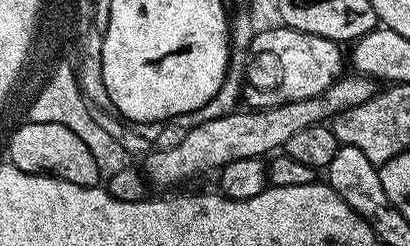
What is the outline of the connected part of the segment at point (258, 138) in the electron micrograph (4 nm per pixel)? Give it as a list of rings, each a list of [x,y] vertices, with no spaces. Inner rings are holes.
[[[358,72],[338,77],[327,91],[315,95],[311,99],[285,101],[282,105],[272,105],[270,109],[249,109],[223,115],[219,119],[198,121],[174,145],[166,149],[154,148],[144,158],[143,173],[153,185],[177,185],[180,181],[189,181],[200,173],[219,171],[227,163],[235,163],[239,159],[265,159],[278,151],[284,150],[287,139],[303,127],[311,127],[328,122],[337,114],[351,107],[359,107],[359,103],[367,103],[379,91],[374,78]],[[277,149],[277,150],[276,150]],[[269,153],[269,154],[268,154]]]

